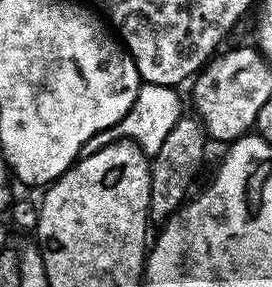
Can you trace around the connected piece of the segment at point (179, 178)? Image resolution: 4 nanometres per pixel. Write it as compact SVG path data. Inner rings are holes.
M181 116L170 128L170 133L158 148L156 154L151 155L150 165L150 204L148 205L148 217L153 223L163 224L170 216L188 201L193 193L192 185L204 166L204 153L208 150L210 139L204 130L204 124L195 116Z

